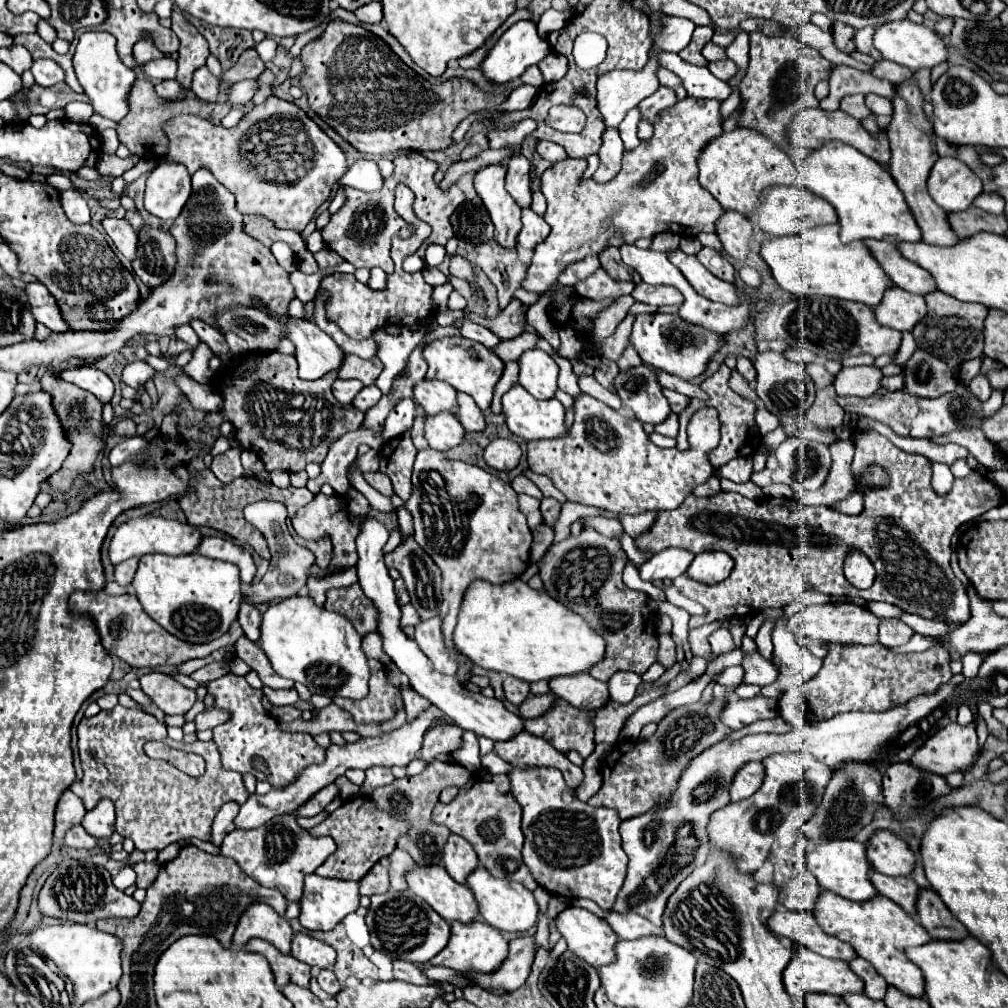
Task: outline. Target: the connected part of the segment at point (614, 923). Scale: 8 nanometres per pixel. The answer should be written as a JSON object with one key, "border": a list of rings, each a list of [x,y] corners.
{"border":[[[606,911],[604,921],[622,939],[638,939],[640,935],[664,935],[660,927],[652,927],[652,923],[648,923],[648,919],[640,917],[638,913]]]}

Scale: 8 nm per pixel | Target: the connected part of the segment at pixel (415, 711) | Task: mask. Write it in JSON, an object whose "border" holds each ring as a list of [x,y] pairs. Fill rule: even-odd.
{"border":[[[404,687],[402,689],[402,699],[404,699],[404,709],[406,709],[406,721],[414,721],[416,717],[420,717],[432,703],[428,703],[428,699],[420,697],[412,687]]]}

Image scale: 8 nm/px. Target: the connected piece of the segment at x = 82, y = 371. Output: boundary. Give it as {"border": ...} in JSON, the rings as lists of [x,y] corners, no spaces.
{"border":[[[82,365],[82,367],[74,367],[74,369],[64,369],[64,371],[56,371],[54,373],[58,379],[70,381],[90,393],[94,393],[102,403],[108,403],[114,395],[114,383],[110,381],[110,377],[96,369],[94,365]]]}

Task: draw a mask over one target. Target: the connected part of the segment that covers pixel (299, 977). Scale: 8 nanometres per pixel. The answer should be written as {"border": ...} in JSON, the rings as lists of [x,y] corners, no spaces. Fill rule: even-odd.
{"border":[[[250,939],[244,947],[246,947],[246,951],[262,953],[268,959],[278,987],[284,987],[286,983],[296,983],[300,987],[308,987],[308,981],[310,981],[310,965],[294,959],[292,955],[280,953],[266,939]]]}

